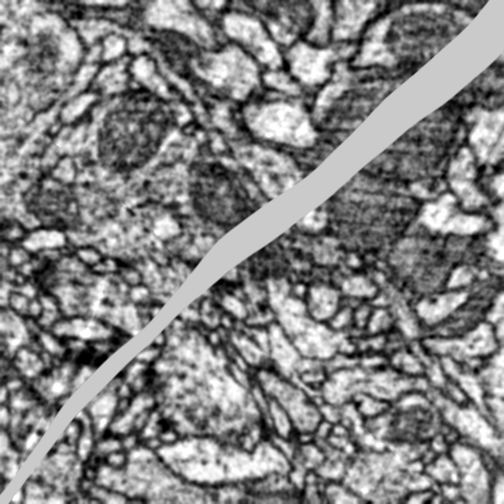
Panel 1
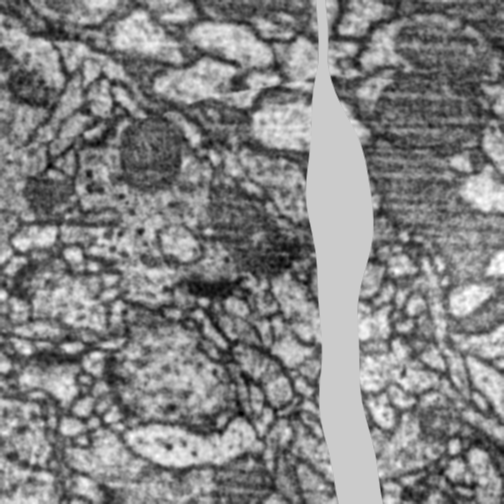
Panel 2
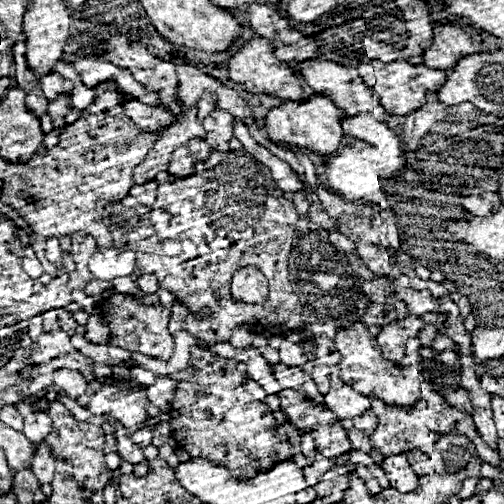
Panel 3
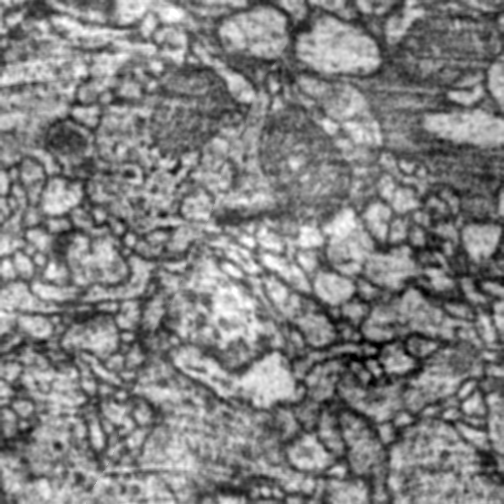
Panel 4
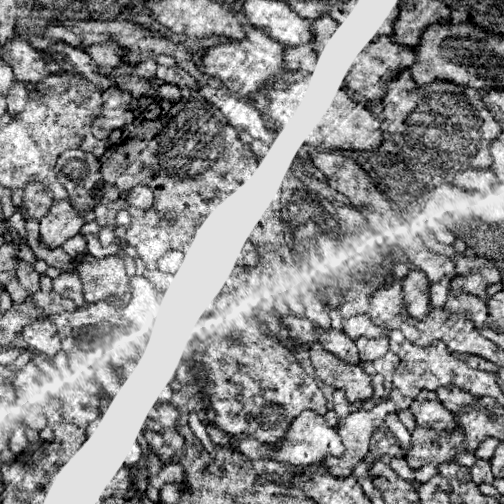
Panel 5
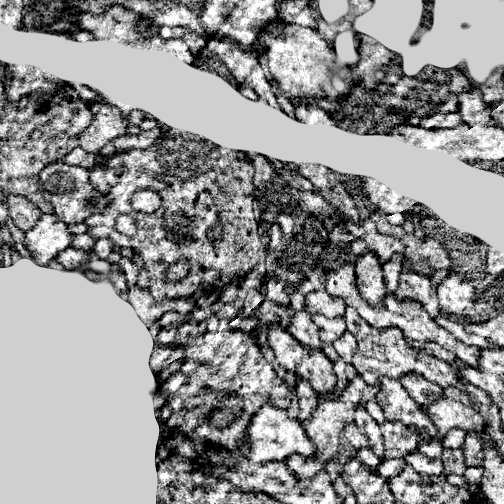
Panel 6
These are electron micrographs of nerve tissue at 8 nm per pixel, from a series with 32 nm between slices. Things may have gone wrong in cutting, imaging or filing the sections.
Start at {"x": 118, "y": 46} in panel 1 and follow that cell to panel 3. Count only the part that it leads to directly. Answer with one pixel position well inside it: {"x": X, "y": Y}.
{"x": 207, "y": 105}

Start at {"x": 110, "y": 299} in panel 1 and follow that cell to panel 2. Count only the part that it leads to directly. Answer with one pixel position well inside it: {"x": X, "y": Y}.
{"x": 55, "y": 295}

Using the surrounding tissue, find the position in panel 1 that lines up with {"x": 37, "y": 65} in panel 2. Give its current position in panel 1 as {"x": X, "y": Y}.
{"x": 50, "y": 43}

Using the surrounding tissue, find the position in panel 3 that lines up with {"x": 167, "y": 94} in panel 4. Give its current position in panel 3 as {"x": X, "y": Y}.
{"x": 217, "y": 176}

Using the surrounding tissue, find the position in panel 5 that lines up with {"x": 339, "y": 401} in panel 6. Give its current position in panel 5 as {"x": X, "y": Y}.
{"x": 373, "y": 410}

